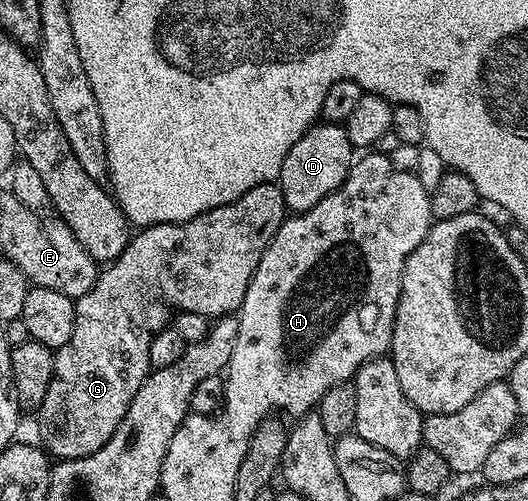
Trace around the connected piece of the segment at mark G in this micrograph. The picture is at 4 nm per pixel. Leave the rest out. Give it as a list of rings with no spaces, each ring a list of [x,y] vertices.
[[[277,183],[257,184],[252,186],[252,190],[248,190],[248,194],[240,194],[240,198],[236,198],[236,202],[228,202],[224,206],[216,206],[188,222],[153,224],[150,228],[135,231],[131,235],[130,245],[113,262],[107,263],[99,271],[98,281],[94,283],[92,290],[88,290],[88,294],[84,294],[79,300],[74,302],[76,326],[72,326],[72,338],[68,338],[68,342],[64,342],[64,346],[60,346],[54,352],[52,382],[48,386],[48,394],[44,394],[44,402],[39,406],[36,413],[38,432],[42,435],[43,442],[41,441],[41,443],[44,445],[45,451],[58,460],[71,460],[72,458],[84,458],[88,454],[100,450],[100,446],[104,446],[104,442],[108,442],[108,438],[112,438],[116,426],[120,426],[120,422],[124,418],[132,398],[136,398],[136,390],[140,390],[140,386],[144,386],[146,377],[152,371],[148,362],[148,350],[152,346],[152,338],[156,338],[156,334],[160,329],[167,327],[168,321],[172,316],[170,308],[174,308],[173,310],[178,312],[200,314],[207,318],[217,318],[237,313],[244,302],[244,294],[252,282],[252,274],[256,274],[256,266],[260,266],[260,258],[264,258],[268,246],[274,240],[276,230],[280,230],[280,226],[287,215],[288,209],[284,202],[284,194]]]

